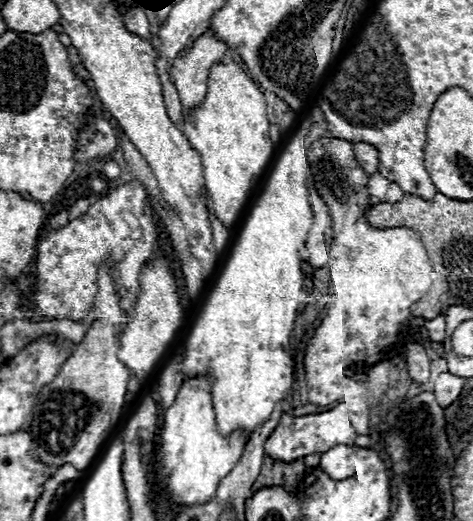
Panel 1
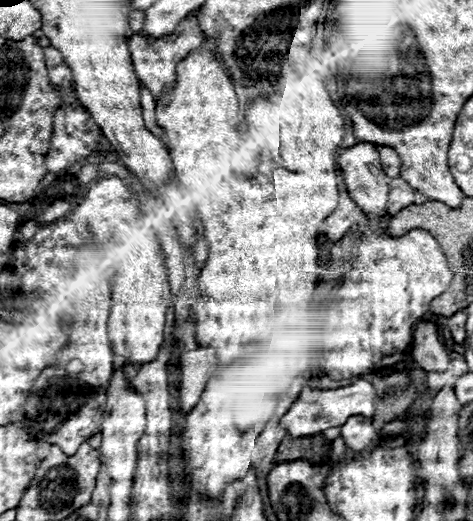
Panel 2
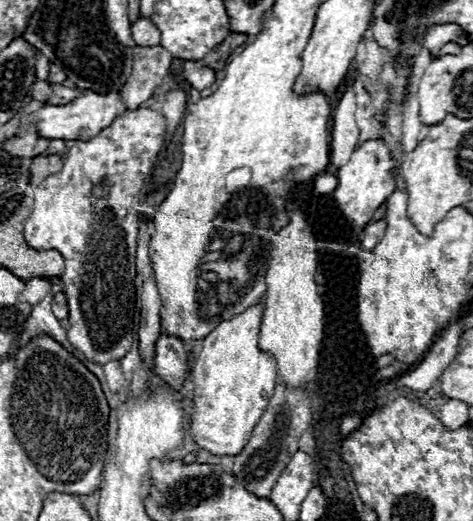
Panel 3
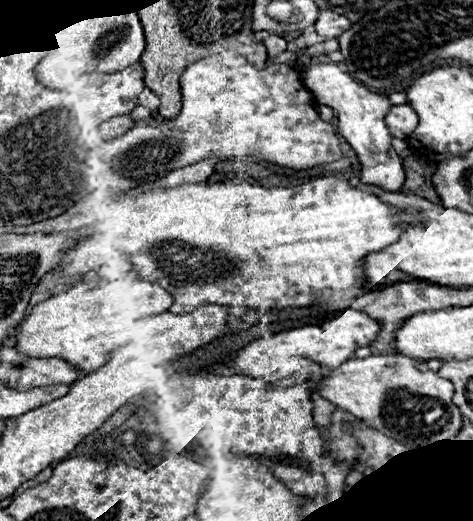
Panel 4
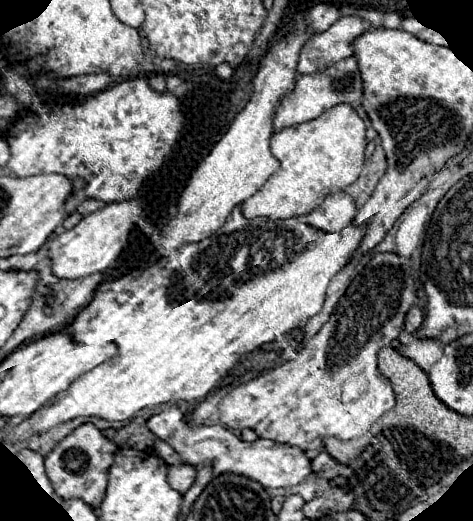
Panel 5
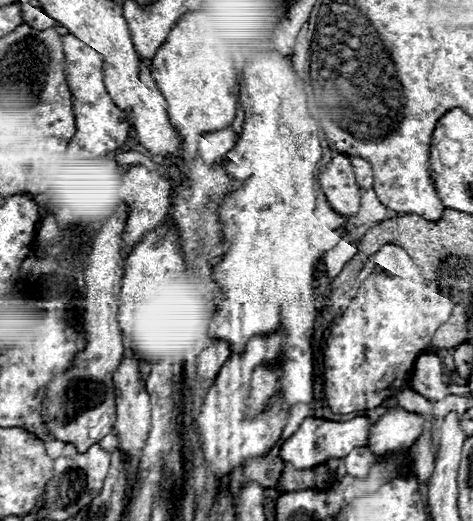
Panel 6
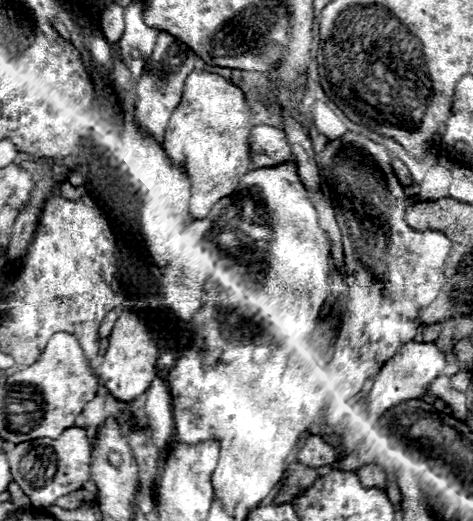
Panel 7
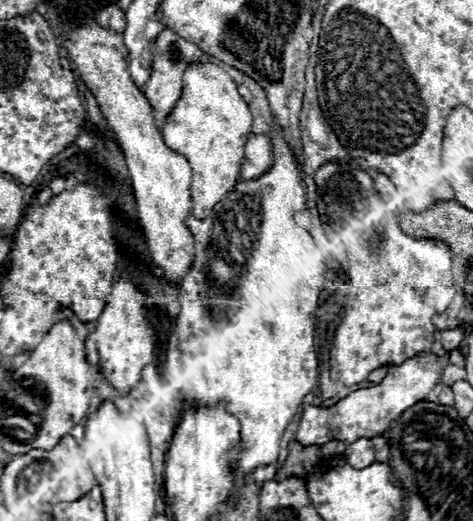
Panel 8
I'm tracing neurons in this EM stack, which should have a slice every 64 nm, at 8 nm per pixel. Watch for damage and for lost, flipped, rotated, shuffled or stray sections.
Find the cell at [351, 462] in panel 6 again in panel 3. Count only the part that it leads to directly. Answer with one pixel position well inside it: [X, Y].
[144, 31]

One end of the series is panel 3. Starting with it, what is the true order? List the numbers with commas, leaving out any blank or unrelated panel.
3, 7, 5, 8, 4, 1, 2, 6

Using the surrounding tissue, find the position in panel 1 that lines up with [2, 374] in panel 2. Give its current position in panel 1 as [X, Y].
[13, 388]

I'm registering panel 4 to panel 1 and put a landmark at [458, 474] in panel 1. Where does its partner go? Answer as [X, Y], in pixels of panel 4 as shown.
[416, 0]

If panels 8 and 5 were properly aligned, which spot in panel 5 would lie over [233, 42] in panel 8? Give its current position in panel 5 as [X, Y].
[395, 116]

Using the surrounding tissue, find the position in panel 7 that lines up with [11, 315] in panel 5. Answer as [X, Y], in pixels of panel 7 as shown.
[126, 453]

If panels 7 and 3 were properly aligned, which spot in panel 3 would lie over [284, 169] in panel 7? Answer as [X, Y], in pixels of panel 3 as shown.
[170, 334]

